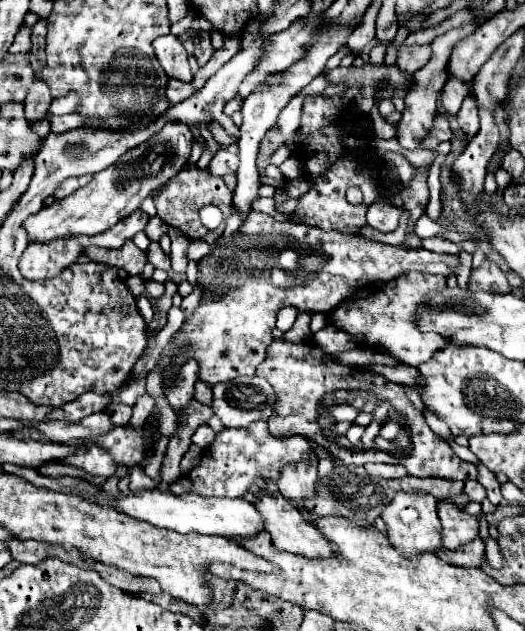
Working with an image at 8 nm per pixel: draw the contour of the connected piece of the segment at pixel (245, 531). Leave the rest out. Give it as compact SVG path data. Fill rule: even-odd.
M158 488L140 492L138 496L118 496L116 504L120 504L120 510L128 514L134 520L144 520L154 526L174 530L180 534L208 534L208 536L222 536L226 540L242 542L252 540L260 532L266 530L262 514L256 510L254 504L250 504L246 498L204 498L198 494L186 494L186 496L174 496L172 492L160 492Z

